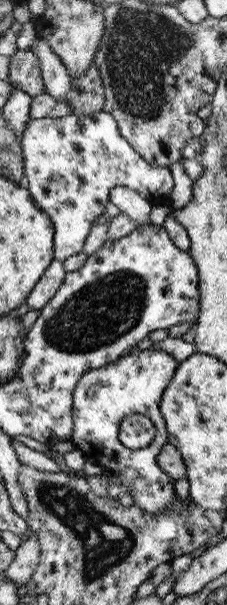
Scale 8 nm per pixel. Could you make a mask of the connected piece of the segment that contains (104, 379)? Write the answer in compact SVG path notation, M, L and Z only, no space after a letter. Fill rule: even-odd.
M159 348L135 350L134 353L126 353L126 355L111 362L111 364L104 365L103 368L91 369L86 375L83 375L74 391L75 429L74 435L71 435L69 439L76 446L75 449L82 451L86 459L95 461L97 465L117 475L123 493L131 493L133 499L135 499L135 505L145 513L149 513L149 515L159 515L159 513L165 513L167 509L171 509L171 511L175 511L179 515L181 511L185 512L193 505L191 497L189 497L189 500L179 500L178 494L175 493L175 479L167 476L167 473L163 472L162 466L158 463L159 452L169 443L169 431L166 429L166 420L161 412L162 393L173 379L178 364L177 360L169 352L159 350ZM135 413L145 414L145 416L153 420L155 428L157 428L153 441L143 449L129 449L118 438L123 419L129 414Z

